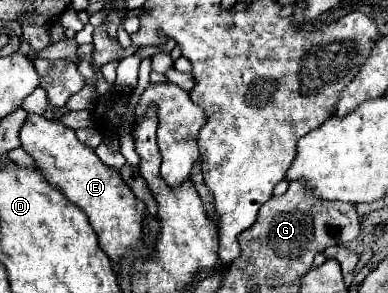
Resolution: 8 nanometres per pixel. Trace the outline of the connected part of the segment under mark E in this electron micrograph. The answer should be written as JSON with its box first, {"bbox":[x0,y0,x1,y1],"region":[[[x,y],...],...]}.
{"bbox":[19,114,143,262],"region":[[[27,114],[19,138],[23,150],[33,158],[33,166],[55,188],[59,188],[71,204],[79,206],[87,214],[93,230],[99,236],[99,246],[113,262],[119,262],[123,254],[133,252],[141,246],[143,210],[137,208],[135,194],[117,170],[103,164],[93,152],[93,148],[79,142],[75,130],[55,120],[47,120],[39,114]]]}

